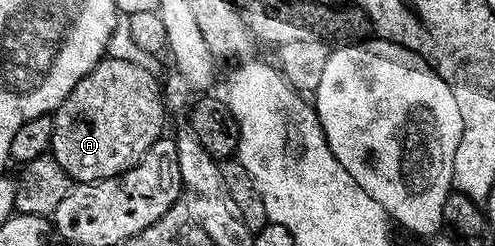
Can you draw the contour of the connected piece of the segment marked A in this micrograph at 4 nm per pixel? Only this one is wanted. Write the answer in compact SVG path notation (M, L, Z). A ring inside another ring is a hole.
M106 57L95 65L95 69L91 69L91 73L84 75L83 81L77 82L75 89L71 89L69 96L61 100L61 104L55 108L52 116L51 154L55 157L55 161L59 161L59 165L63 165L63 169L69 174L70 180L74 184L94 183L100 179L115 177L119 173L131 169L143 157L143 153L147 153L147 149L151 149L151 145L155 145L155 141L162 138L164 131L161 130L165 127L165 103L161 100L161 87L157 84L156 77L143 64L132 63L129 59L112 59L112 57Z

